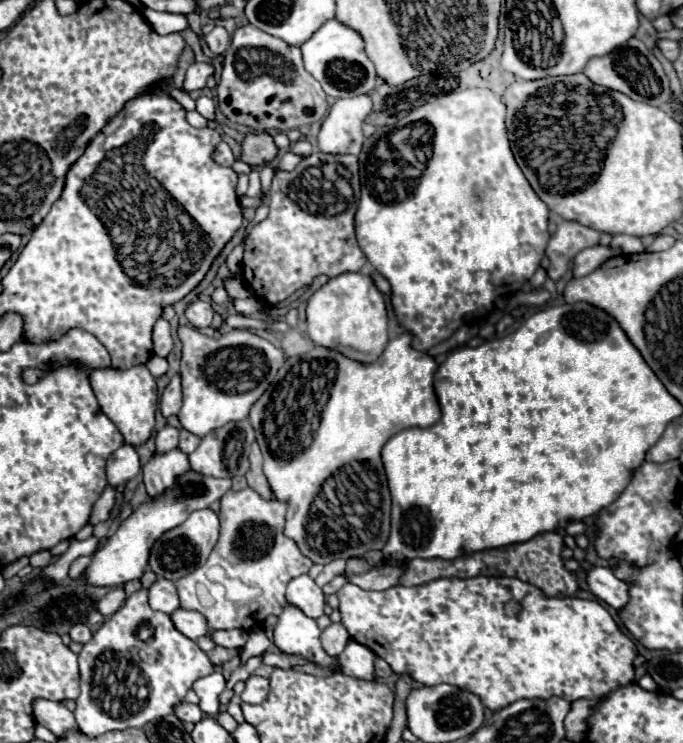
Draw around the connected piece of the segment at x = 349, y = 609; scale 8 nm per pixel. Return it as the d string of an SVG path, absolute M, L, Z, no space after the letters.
M448 577L448 579L436 579L428 581L424 585L414 585L414 587L390 587L384 591L364 591L352 583L346 583L338 593L340 599L340 623L346 627L350 637L366 647L370 647L378 657L386 659L392 667L394 673L410 673L418 683L422 685L440 685L440 683L450 683L460 689L466 689L474 695L480 697L482 705L498 711L508 707L514 701L520 699L548 699L548 697L562 697L566 701L576 701L576 699L598 699L610 693L612 689L620 685L628 685L634 681L634 657L636 657L636 645L618 629L616 621L610 617L610 613L598 603L590 599L578 599L578 597L546 597L542 595L540 589L534 585L520 581L516 577L472 577L472 579L460 579L460 577Z

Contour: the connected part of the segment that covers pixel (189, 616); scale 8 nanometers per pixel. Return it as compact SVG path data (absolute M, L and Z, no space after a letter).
M176 609L172 615L172 621L176 625L176 629L180 629L180 633L184 633L186 637L190 639L200 639L204 637L210 627L208 627L208 621L204 621L204 615L202 613L196 613L196 611L188 611L188 609Z

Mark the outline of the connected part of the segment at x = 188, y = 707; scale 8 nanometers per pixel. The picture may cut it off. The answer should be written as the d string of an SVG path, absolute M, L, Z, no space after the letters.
M180 703L180 705L176 705L174 715L176 715L180 721L190 721L190 723L196 723L196 721L202 719L200 707L198 707L198 705L192 705L192 703Z

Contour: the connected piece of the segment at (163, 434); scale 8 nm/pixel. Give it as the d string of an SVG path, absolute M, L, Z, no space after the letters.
M166 425L164 429L160 429L156 433L156 451L166 453L166 451L178 447L178 435L180 435L180 429L176 429L176 427Z

